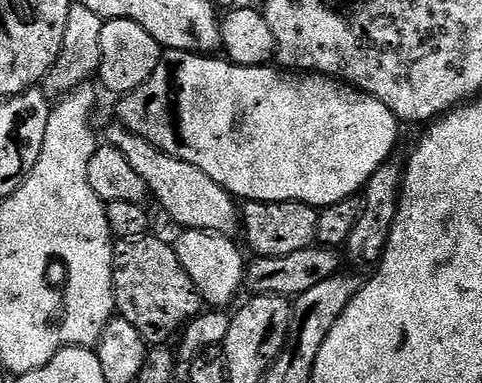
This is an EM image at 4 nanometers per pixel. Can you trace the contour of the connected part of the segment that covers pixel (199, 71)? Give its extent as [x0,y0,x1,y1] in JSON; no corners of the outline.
[119,50,401,208]

